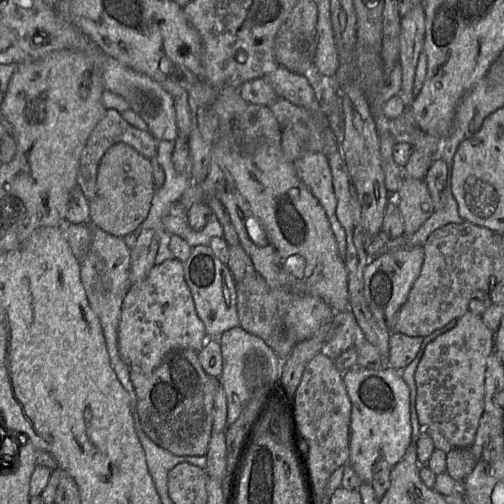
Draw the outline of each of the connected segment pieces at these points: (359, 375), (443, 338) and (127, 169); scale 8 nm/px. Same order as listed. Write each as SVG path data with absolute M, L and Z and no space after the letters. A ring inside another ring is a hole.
M355 366L341 373L352 405L349 463L362 483L372 484L375 473L382 469L392 469L411 443L409 387L400 372L391 366L383 366L378 370Z
M467 311L457 324L427 344L418 363L416 383L416 410L420 426L436 428L454 448L471 448L479 420L484 410L484 378L487 359L494 351L494 332L485 326L482 317Z
M124 143L112 145L103 155L96 176L96 196L88 201L90 225L119 238L134 232L149 213L154 195L153 169L149 159Z

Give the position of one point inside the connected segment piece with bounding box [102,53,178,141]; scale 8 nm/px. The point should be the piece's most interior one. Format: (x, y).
(146, 97)

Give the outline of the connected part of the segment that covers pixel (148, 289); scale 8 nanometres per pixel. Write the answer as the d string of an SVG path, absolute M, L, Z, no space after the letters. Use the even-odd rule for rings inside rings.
M177 259L155 265L140 282L134 283L123 298L118 325L118 346L129 367L152 372L164 355L175 348L199 352L209 336L199 319L184 279L183 263Z

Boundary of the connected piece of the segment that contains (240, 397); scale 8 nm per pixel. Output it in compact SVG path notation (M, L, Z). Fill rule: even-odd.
M240 326L223 332L218 342L222 355L222 373L219 376L219 383L226 395L226 422L227 426L230 426L237 420L256 390L265 390L268 386L278 383L282 359L261 338L246 332Z

